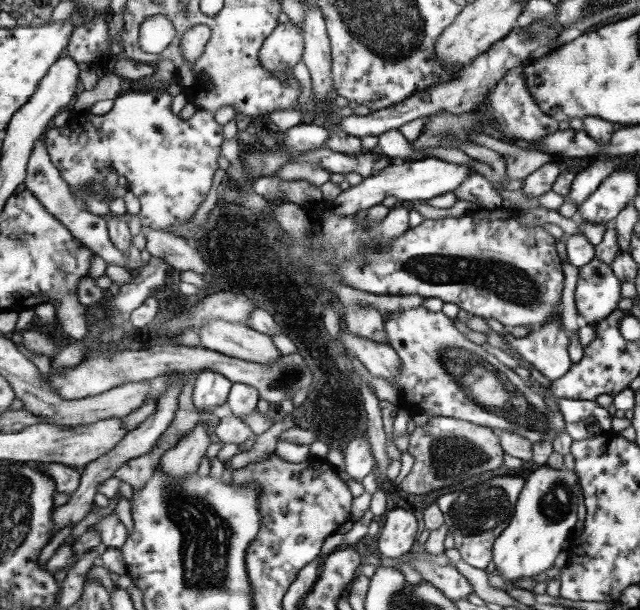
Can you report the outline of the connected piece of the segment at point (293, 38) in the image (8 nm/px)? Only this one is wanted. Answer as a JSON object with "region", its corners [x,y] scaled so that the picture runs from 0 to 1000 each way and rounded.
{"region":[[[456,36],[438,39],[431,52],[413,69],[406,98],[413,111],[444,121],[447,115],[456,115],[469,98],[475,98],[478,85],[478,59],[472,49],[466,49]]]}

